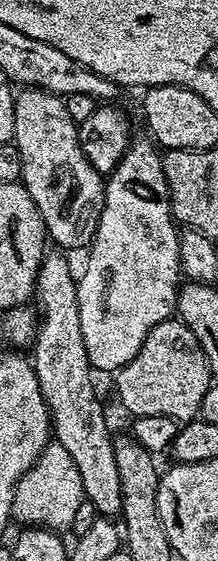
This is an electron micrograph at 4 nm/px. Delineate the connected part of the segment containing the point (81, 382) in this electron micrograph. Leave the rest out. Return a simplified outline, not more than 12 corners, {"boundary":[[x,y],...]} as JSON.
{"boundary":[[40,264],[31,363],[86,500],[121,515],[114,433],[83,346],[76,279]]}

